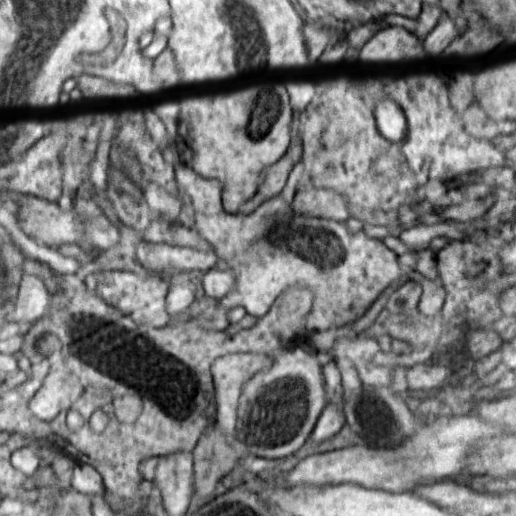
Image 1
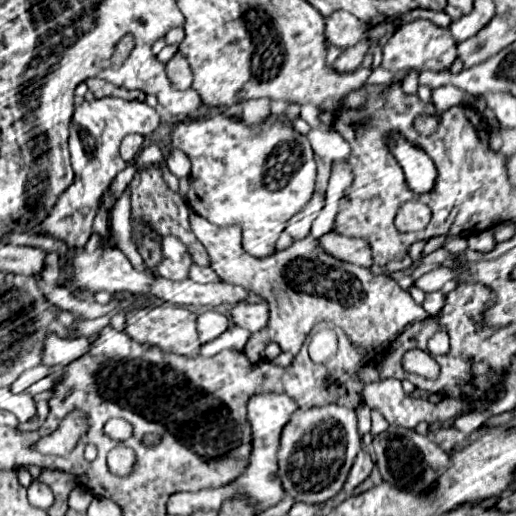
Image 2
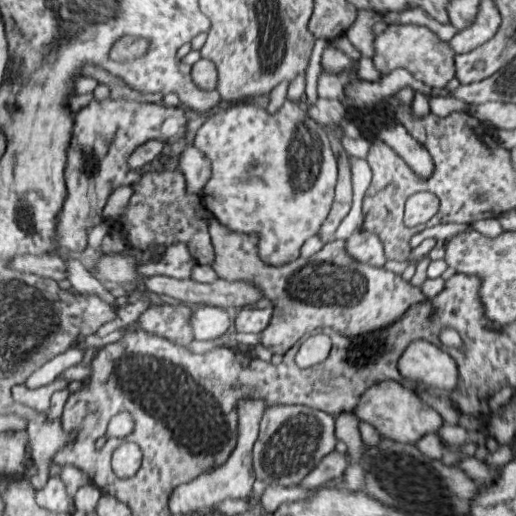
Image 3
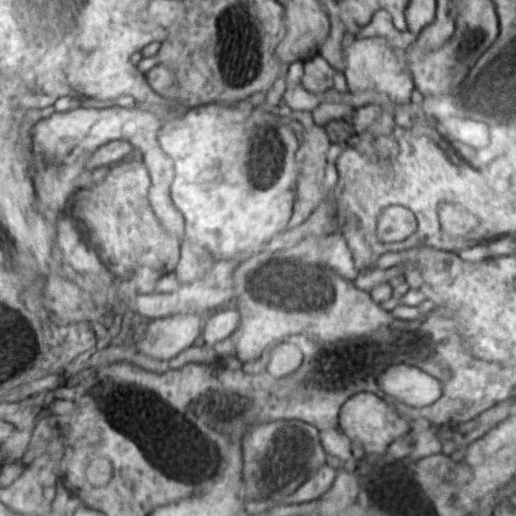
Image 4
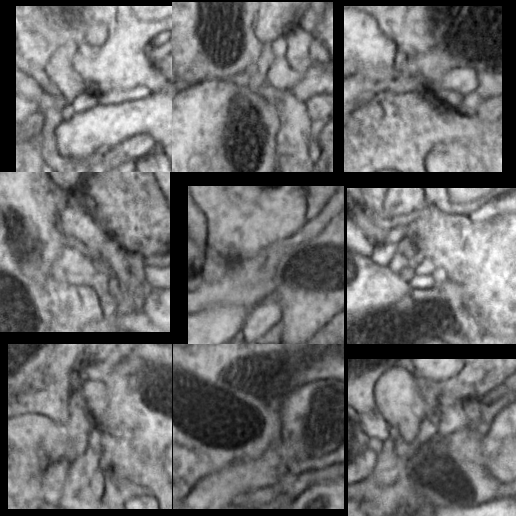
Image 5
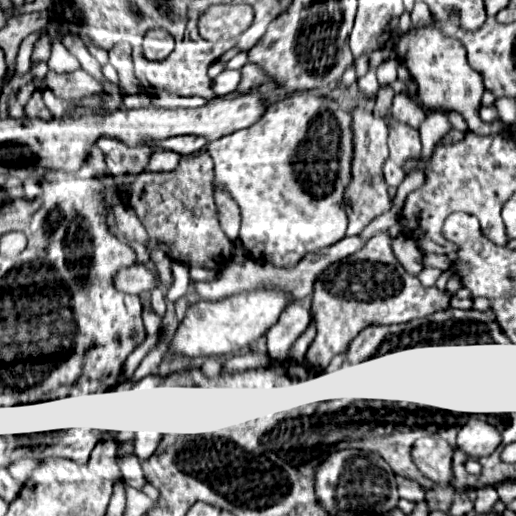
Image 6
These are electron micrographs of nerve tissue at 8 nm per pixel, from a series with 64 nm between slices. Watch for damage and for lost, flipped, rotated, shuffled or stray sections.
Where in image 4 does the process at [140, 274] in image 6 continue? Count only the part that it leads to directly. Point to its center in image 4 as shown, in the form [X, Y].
[60, 296]

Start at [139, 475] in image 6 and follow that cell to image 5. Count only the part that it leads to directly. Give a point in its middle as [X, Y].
[97, 396]

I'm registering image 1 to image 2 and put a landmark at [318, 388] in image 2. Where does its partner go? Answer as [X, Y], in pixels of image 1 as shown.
[284, 346]

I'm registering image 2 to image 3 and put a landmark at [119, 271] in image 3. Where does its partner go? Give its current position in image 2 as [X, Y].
[112, 270]

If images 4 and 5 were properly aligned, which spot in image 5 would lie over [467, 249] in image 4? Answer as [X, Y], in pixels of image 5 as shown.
[476, 208]

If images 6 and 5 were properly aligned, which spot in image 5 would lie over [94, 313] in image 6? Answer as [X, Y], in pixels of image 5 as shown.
[50, 304]

